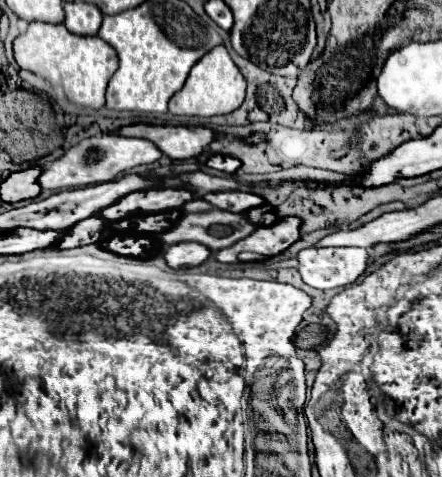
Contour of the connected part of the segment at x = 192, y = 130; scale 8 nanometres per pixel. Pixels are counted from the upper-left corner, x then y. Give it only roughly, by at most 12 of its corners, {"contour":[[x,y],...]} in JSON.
{"contour":[[135,123],[125,137],[153,141],[169,159],[197,157],[215,133],[209,127]]}

